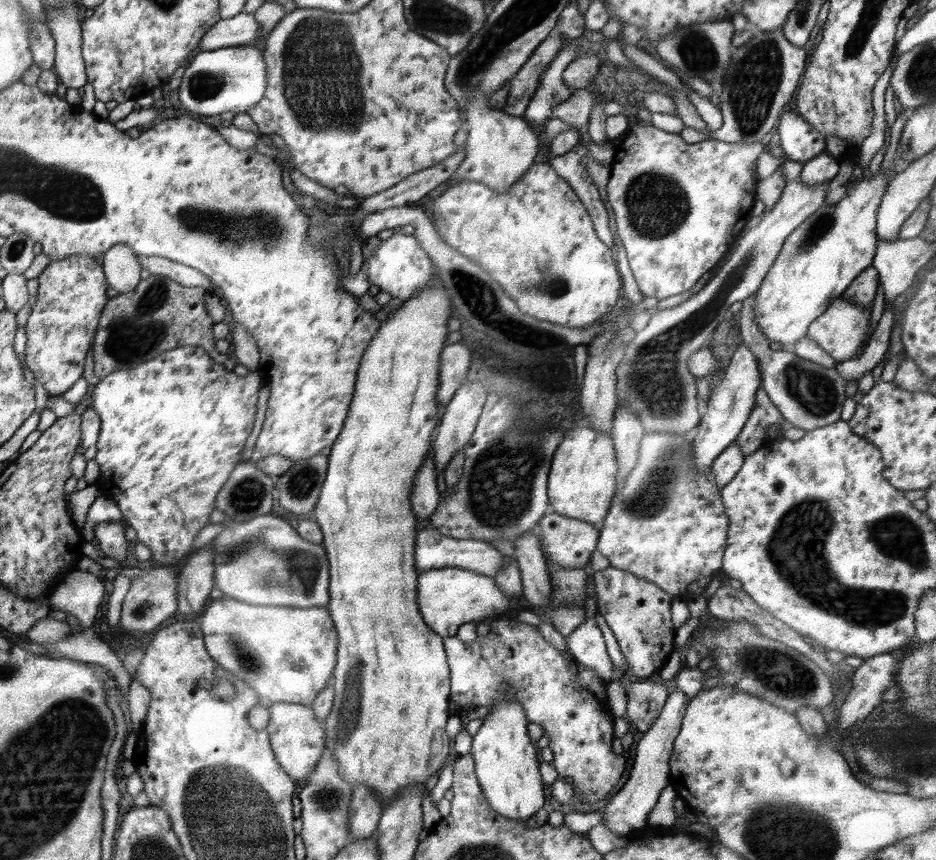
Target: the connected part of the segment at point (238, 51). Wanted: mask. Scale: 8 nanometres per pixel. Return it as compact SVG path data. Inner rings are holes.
M236 45L196 52L186 64L178 91L180 104L194 114L247 113L266 91L266 62L260 45Z

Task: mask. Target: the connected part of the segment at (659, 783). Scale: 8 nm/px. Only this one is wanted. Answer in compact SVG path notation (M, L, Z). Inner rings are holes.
M681 690L668 694L660 716L656 718L655 723L645 732L636 746L634 764L628 781L610 798L604 806L604 811L600 812L604 818L603 825L612 831L616 838L628 838L629 835L632 836L648 826L648 812L656 806L662 789L669 786L669 760L688 702L690 698Z

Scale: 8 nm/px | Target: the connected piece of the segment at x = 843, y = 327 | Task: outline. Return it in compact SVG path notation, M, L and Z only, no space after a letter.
M842 295L836 297L826 311L822 313L816 320L810 323L807 336L812 338L828 357L835 360L836 364L845 362L846 359L856 357L856 353L860 348L864 348L871 337L872 326L870 326L870 307L862 307L858 303L850 302L844 299Z

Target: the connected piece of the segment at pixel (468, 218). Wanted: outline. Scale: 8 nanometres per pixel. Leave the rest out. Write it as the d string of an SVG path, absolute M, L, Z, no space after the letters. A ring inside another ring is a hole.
M545 161L532 163L506 191L494 191L484 183L463 180L434 198L431 221L438 236L456 252L486 270L512 298L522 314L566 328L585 328L610 313L618 302L622 279L614 253L600 240L588 211L572 187Z

